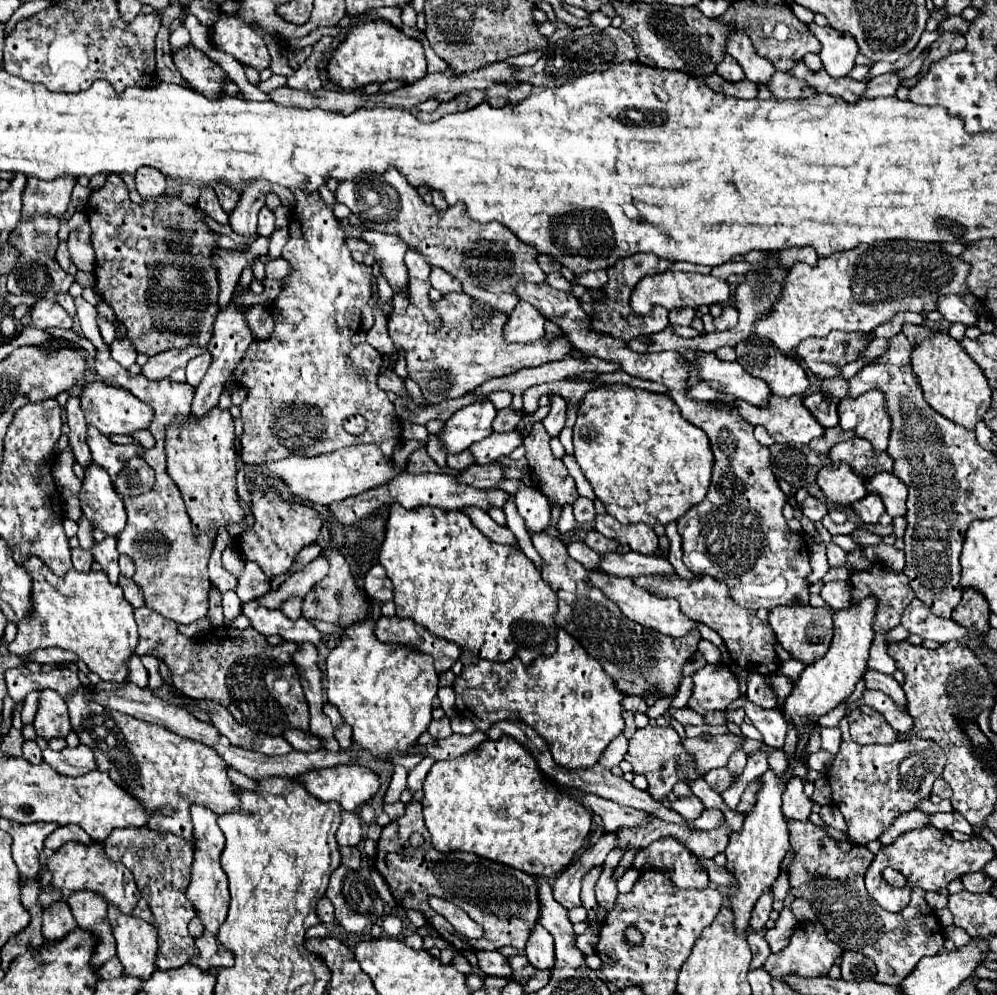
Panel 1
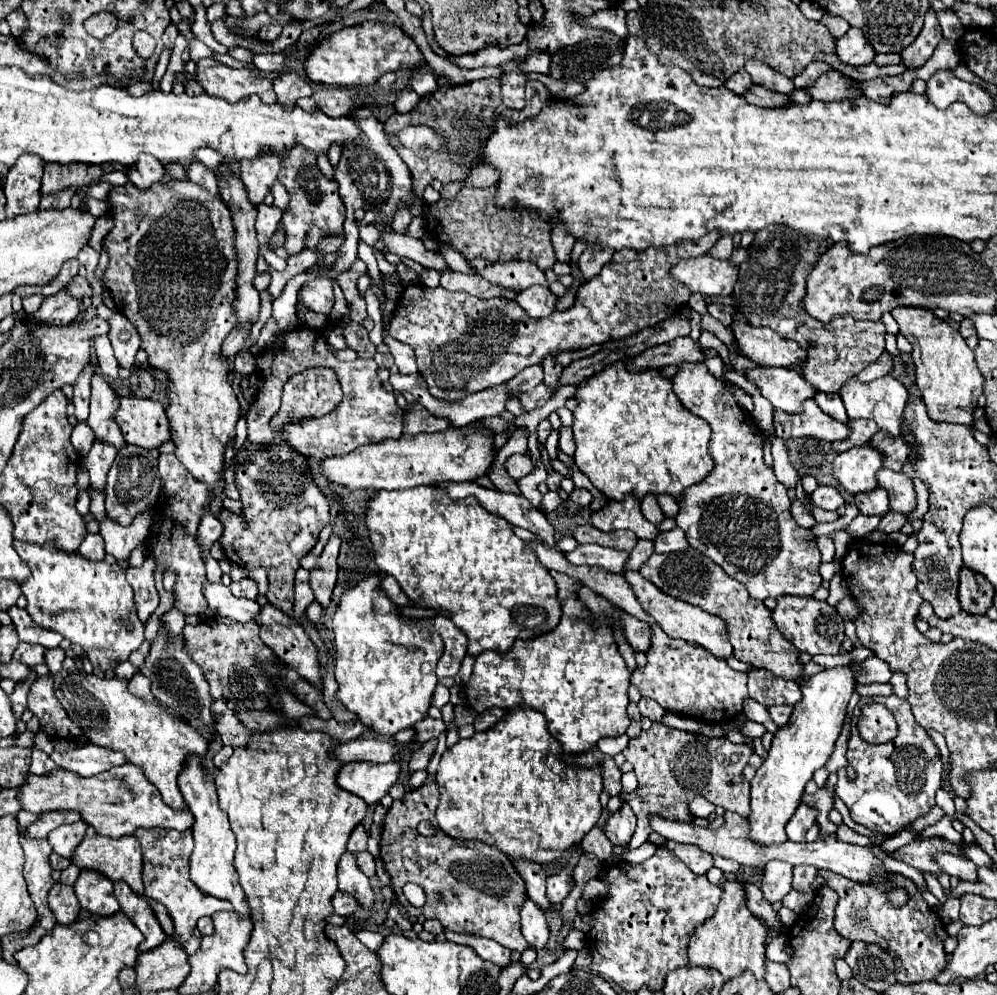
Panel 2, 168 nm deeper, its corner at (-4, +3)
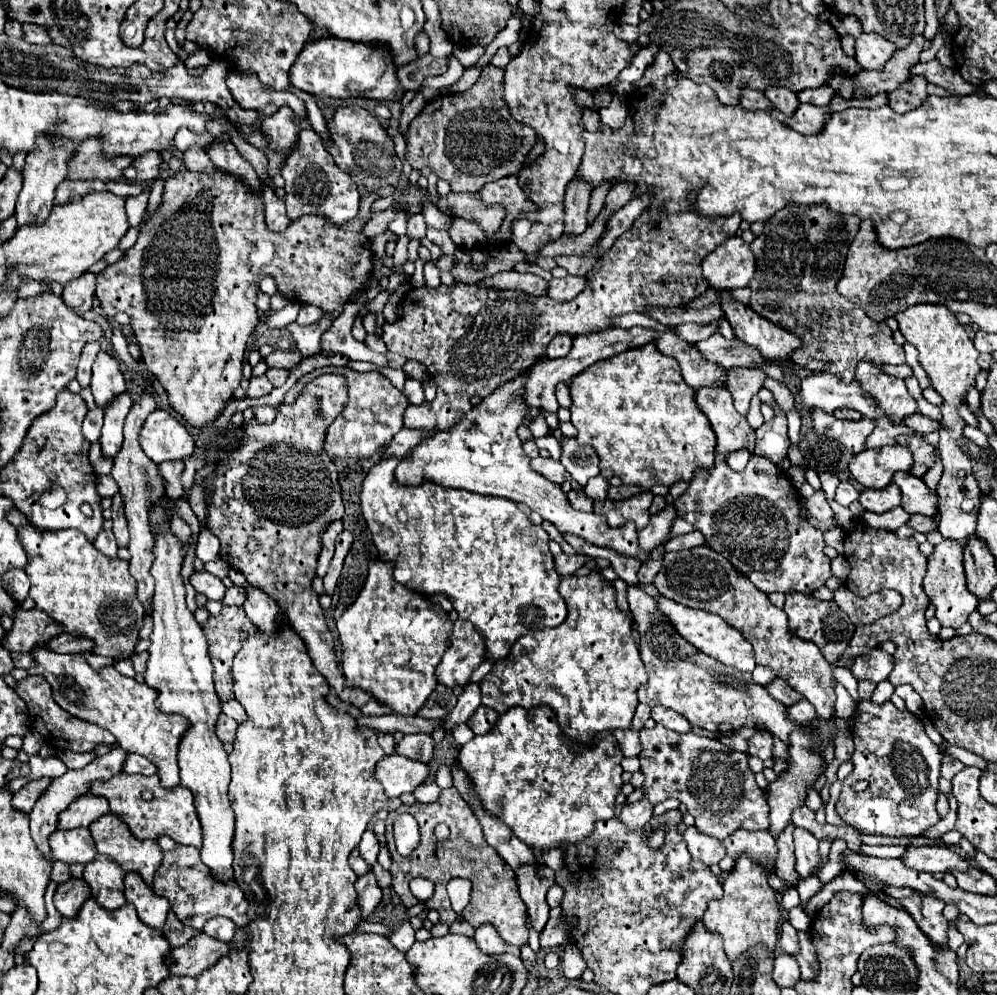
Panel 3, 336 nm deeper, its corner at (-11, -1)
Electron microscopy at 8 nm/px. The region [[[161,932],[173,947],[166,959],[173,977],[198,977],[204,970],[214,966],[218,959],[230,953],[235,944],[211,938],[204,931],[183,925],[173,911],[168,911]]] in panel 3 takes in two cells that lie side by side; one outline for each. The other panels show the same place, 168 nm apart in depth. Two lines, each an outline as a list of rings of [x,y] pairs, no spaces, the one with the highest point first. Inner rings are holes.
[[[168,911],[166,923],[164,923],[164,928],[161,932],[163,932],[164,937],[167,938],[173,948],[184,946],[199,933],[196,929],[183,925],[173,911]]]
[[[199,931],[184,946],[171,950],[166,965],[173,977],[198,977],[204,970],[214,966],[218,959],[230,953],[234,944],[232,941],[211,938],[204,931]]]

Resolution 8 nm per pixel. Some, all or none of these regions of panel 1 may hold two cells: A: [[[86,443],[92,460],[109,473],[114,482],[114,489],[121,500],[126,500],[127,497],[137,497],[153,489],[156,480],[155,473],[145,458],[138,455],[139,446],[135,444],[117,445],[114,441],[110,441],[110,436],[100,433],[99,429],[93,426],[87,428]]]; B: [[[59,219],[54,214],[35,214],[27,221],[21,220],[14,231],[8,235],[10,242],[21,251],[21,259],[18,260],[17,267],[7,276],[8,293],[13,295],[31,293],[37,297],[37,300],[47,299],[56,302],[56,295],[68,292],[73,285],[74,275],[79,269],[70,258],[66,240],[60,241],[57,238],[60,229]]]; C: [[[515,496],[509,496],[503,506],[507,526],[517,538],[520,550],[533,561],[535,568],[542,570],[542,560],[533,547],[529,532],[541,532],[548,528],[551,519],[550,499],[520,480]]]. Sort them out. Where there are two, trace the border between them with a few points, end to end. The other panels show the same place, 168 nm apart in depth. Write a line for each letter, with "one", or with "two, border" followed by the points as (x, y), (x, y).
A: two, border (138, 455), (132, 456), (124, 463), (114, 481)
B: two, border (60, 241), (56, 245), (54, 258), (66, 272), (73, 276)
C: two, border (514, 496), (516, 511), (524, 520), (525, 528), (528, 532)

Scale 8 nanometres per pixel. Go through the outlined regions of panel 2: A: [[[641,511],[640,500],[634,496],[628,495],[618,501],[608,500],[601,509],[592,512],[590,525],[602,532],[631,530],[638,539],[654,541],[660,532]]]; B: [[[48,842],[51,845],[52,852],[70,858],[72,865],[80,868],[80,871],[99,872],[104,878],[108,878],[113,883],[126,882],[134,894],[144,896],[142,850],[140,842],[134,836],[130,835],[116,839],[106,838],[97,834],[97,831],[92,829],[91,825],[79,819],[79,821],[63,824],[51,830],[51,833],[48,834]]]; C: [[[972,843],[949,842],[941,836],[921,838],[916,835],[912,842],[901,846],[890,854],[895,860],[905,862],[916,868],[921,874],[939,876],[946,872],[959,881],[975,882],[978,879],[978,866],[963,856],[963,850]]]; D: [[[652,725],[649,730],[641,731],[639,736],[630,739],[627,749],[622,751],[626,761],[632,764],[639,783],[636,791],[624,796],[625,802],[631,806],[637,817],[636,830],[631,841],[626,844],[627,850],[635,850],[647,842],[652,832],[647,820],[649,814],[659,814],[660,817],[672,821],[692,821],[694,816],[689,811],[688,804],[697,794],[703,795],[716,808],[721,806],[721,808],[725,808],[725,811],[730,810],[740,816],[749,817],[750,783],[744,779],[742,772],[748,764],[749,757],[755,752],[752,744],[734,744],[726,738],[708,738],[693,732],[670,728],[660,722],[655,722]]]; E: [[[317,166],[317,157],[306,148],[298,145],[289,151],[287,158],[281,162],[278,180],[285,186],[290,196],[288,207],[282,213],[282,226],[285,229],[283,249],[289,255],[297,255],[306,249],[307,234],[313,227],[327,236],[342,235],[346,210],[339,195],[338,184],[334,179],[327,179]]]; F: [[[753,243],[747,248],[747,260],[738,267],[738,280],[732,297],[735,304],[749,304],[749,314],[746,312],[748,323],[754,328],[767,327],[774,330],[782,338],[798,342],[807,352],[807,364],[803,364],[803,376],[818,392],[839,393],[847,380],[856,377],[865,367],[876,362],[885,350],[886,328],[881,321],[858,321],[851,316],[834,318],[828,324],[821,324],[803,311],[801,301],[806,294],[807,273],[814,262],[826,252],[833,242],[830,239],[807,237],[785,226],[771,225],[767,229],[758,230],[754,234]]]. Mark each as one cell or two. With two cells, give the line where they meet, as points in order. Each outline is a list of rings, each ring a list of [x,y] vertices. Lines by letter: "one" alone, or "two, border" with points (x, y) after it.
A: one
B: two, border (87, 824), (80, 841), (70, 858)
C: two, border (962, 856), (948, 852), (938, 853), (934, 860), (944, 871)
D: one
E: one
F: one

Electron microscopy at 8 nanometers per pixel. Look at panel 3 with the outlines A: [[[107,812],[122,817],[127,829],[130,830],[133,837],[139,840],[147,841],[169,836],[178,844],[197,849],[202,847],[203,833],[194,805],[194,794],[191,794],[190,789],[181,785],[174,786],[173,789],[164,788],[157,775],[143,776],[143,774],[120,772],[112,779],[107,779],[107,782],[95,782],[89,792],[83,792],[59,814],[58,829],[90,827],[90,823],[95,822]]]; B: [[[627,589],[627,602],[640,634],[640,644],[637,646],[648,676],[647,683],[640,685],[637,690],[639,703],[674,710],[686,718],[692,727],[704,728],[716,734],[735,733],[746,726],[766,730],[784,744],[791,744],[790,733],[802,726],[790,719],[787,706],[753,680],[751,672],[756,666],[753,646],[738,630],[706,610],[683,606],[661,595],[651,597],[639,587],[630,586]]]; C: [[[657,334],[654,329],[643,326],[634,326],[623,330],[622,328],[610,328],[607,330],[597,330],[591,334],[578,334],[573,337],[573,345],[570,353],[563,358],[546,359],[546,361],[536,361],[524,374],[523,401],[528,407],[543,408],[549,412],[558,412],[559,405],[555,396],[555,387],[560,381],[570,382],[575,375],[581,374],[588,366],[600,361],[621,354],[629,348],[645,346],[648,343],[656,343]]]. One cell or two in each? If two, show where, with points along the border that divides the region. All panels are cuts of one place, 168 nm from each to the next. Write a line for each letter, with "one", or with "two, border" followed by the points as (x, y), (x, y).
A: two, border (88, 792), (101, 795), (108, 803), (111, 811)
B: two, border (655, 597), (658, 608), (691, 645), (720, 661), (750, 672)
C: one

